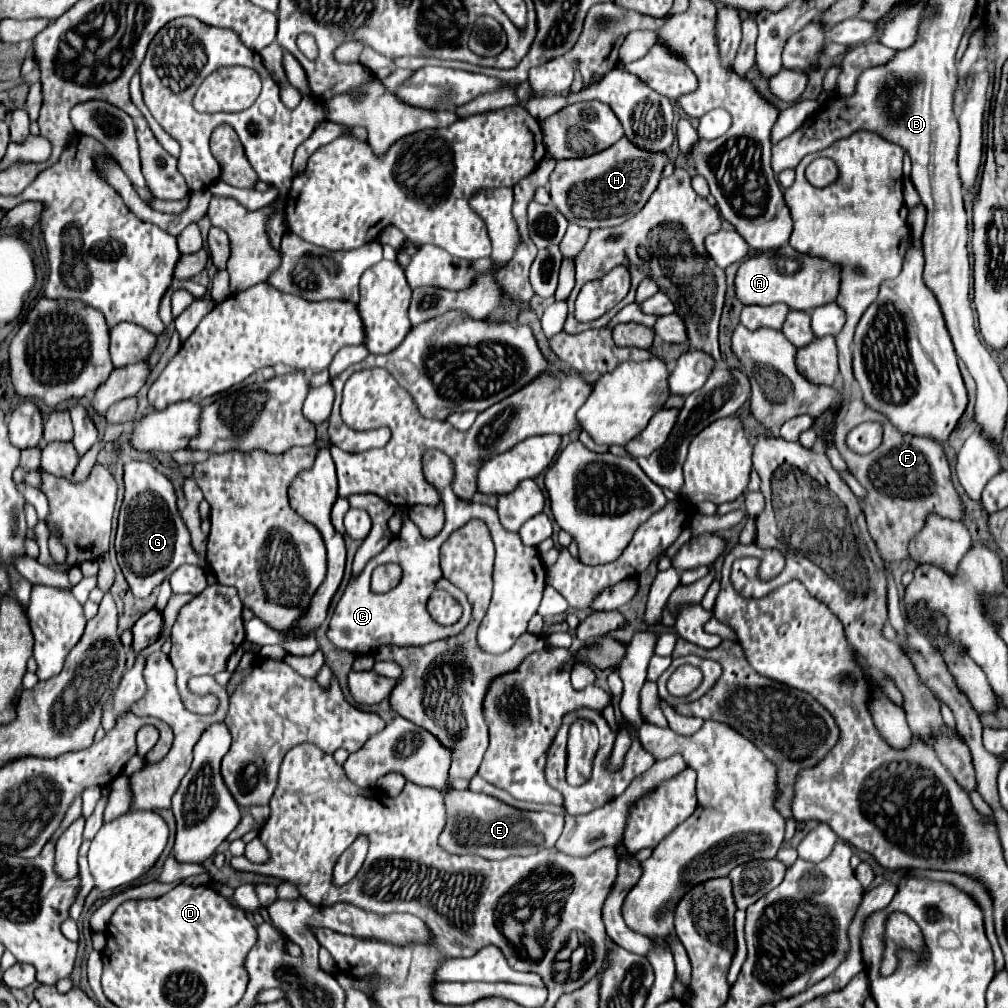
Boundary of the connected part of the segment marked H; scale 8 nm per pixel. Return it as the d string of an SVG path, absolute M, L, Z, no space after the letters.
M626 136L594 156L558 160L548 182L552 204L572 224L586 226L590 230L618 226L634 216L652 196L662 178L666 160L666 152L646 152L636 144L630 144Z

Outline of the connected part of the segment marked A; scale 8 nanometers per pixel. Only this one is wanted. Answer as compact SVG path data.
M788 244L780 248L780 260L778 250L762 252L756 258L746 260L736 274L736 296L744 304L776 304L784 302L792 310L804 310L810 312L812 308L820 308L822 304L830 304L838 298L838 284L840 284L842 268L836 264L830 264L828 260L818 260L816 256L806 256L790 248Z

